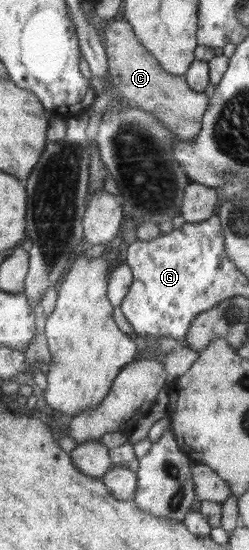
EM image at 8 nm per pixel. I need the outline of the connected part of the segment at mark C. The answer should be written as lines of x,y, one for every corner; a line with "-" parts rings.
116,17
106,21
104,30
102,30
102,38
106,46
104,46
105,57
107,60
107,75
111,86
126,101
130,102
136,108
142,110
145,114
150,114
162,126
165,126
170,132
174,133
177,142
191,141
201,127
201,118
205,111
208,97
203,92
194,92
189,90
183,75
174,76
168,74
160,68
157,60
138,42
131,26
122,17

